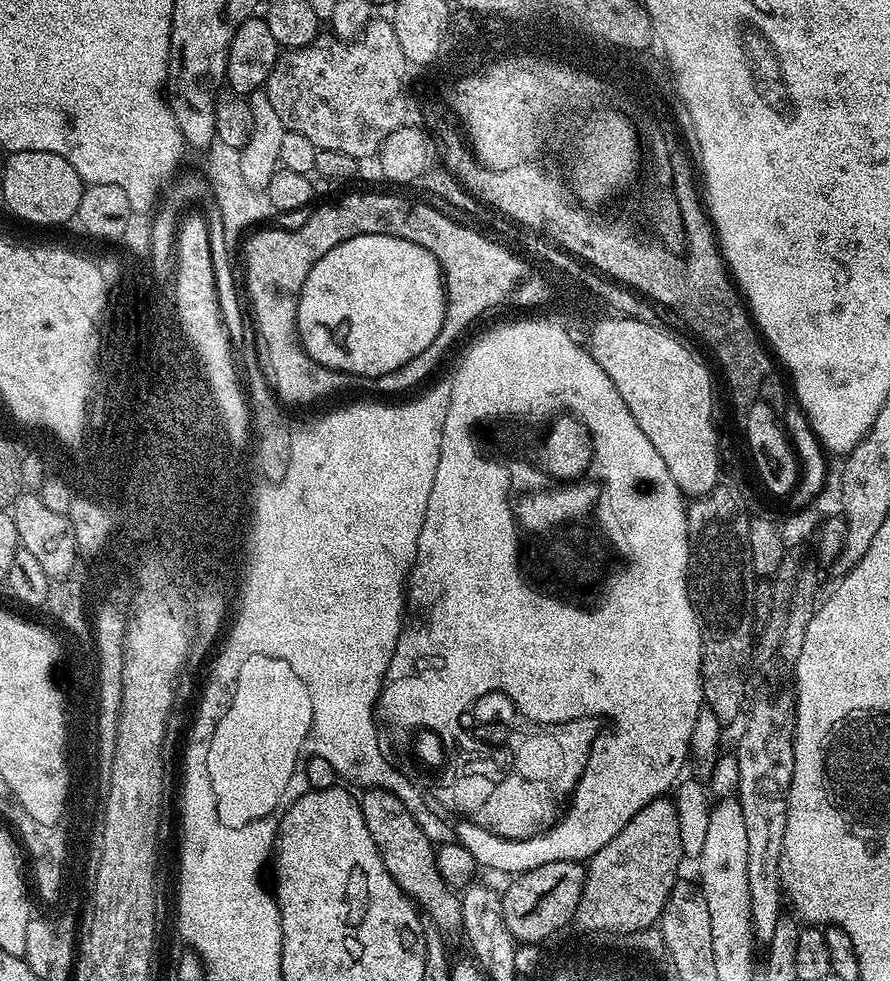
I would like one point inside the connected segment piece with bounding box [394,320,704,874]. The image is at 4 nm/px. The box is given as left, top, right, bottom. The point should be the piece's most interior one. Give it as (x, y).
(548, 553)

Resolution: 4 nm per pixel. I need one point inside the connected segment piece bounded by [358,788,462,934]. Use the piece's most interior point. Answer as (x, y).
(410, 858)

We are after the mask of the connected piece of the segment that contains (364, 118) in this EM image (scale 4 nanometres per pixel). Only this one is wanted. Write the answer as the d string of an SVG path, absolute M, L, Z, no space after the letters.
M374 18L353 41L337 40L330 34L316 38L305 47L287 49L276 60L264 91L277 111L285 131L305 135L318 150L341 151L357 160L379 153L383 142L407 121L409 102L401 97L404 78L410 65L399 45L398 36L389 19Z

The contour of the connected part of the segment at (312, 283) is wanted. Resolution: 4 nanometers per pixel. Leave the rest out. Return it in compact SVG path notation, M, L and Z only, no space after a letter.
M366 234L365 236L355 236L334 246L334 250L330 250L330 254L326 254L326 258L322 258L312 267L300 291L300 301L296 311L296 332L300 335L300 344L304 347L304 353L320 367L331 368L337 374L349 372L352 376L384 378L388 373L401 368L406 362L418 358L418 354L422 354L422 350L426 350L430 346L430 342L434 342L434 338L438 338L438 330L442 330L445 307L444 275L440 272L440 264L436 261L436 255L414 242L406 242L406 238L394 238L386 234Z

